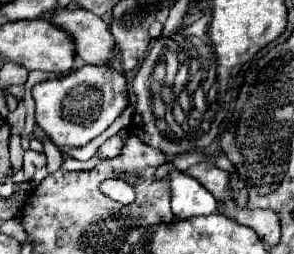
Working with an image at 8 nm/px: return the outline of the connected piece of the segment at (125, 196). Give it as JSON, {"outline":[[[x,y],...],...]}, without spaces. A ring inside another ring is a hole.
{"outline":[[[109,179],[102,182],[100,190],[114,201],[128,205],[135,200],[133,187],[123,180]]]}

